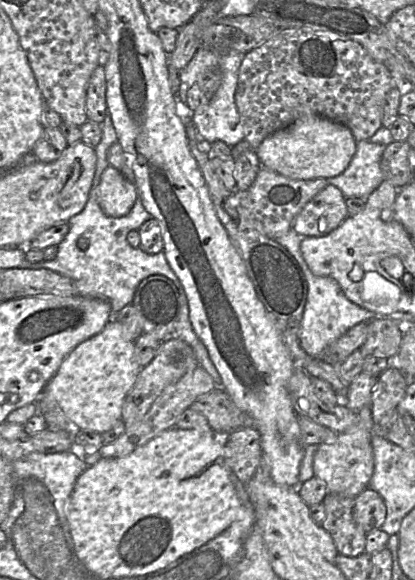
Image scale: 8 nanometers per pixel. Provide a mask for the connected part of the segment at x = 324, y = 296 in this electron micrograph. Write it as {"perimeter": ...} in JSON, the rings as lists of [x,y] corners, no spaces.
{"perimeter":[[[291,229],[287,233],[277,237],[275,240],[285,247],[295,258],[308,285],[307,300],[298,334],[300,345],[307,355],[311,357],[323,357],[326,349],[340,336],[344,335],[359,323],[370,321],[377,316],[375,313],[348,300],[334,279],[316,276],[311,272],[300,250],[300,244],[304,238],[307,237],[297,234]]]}

